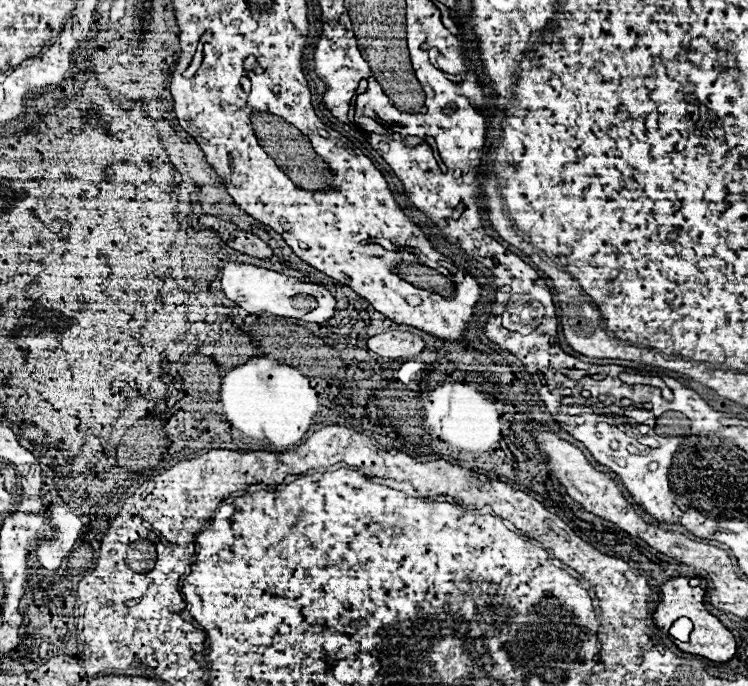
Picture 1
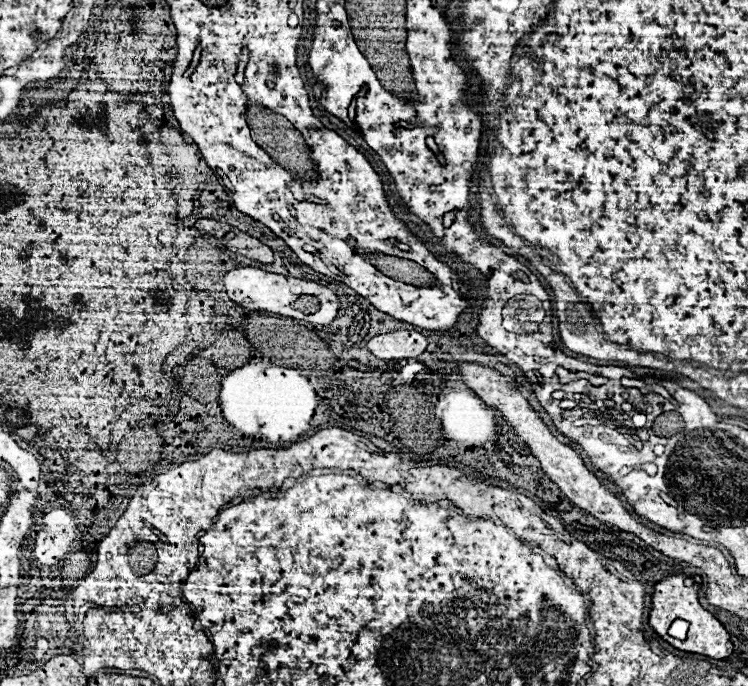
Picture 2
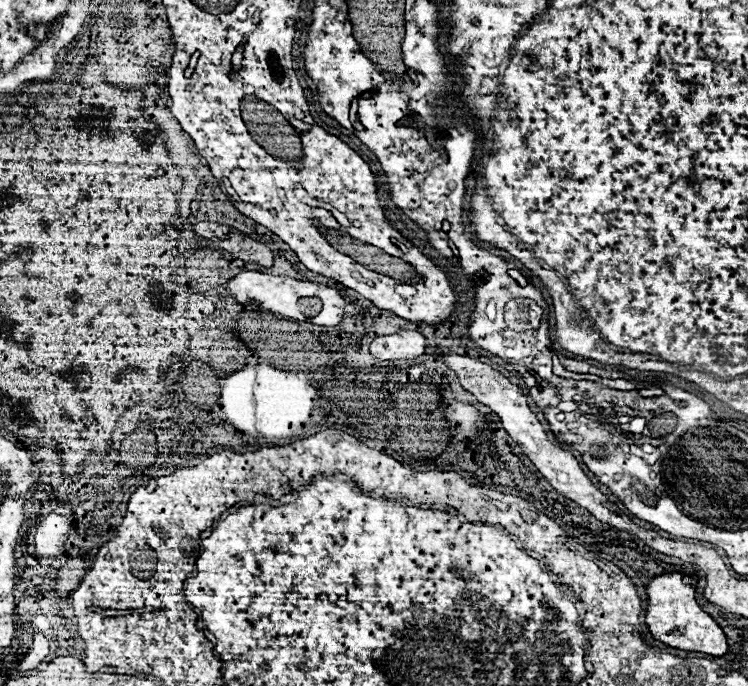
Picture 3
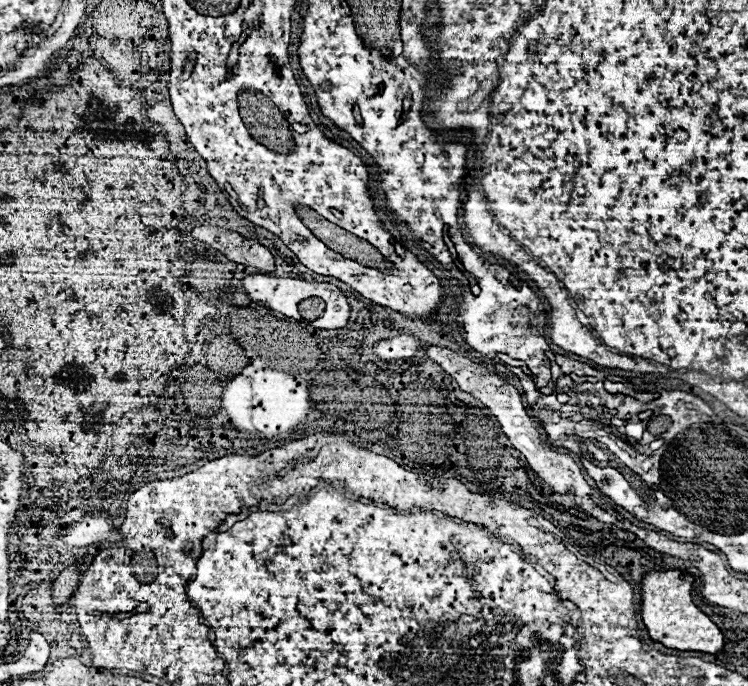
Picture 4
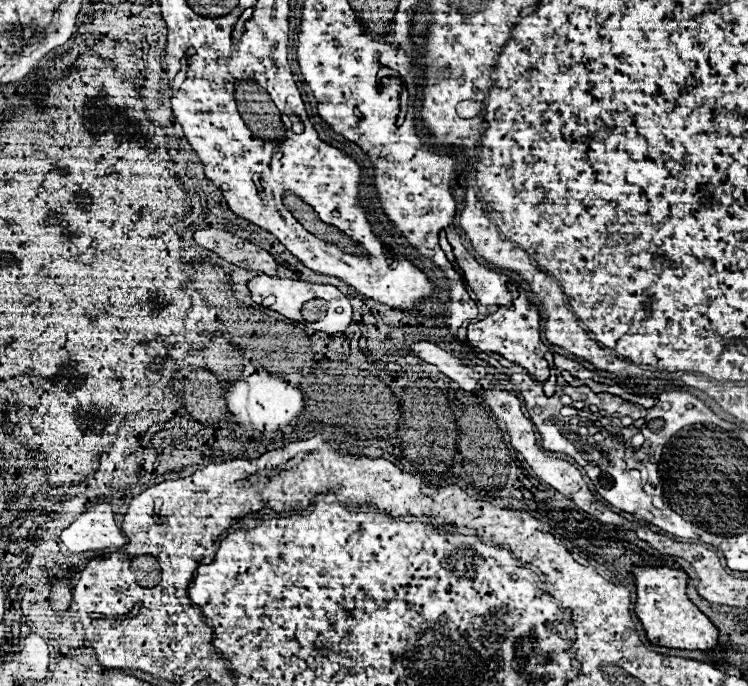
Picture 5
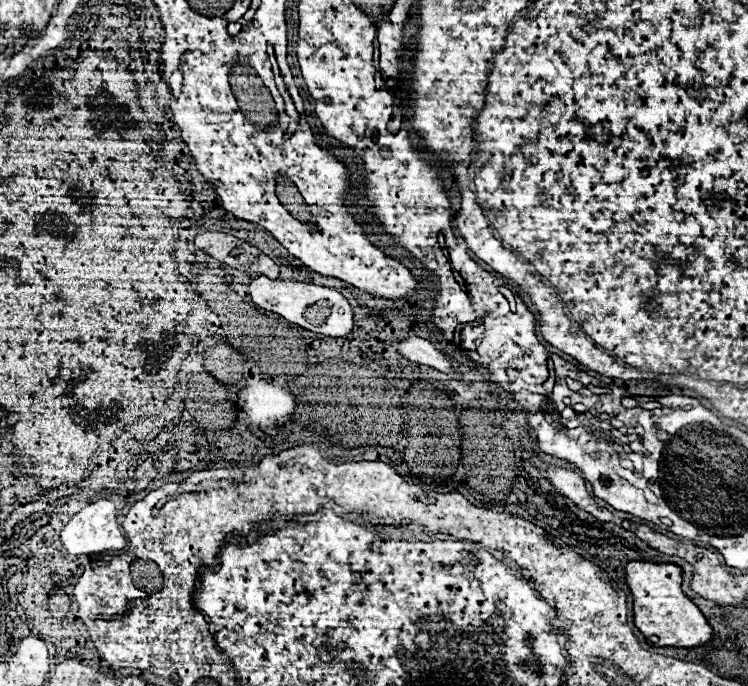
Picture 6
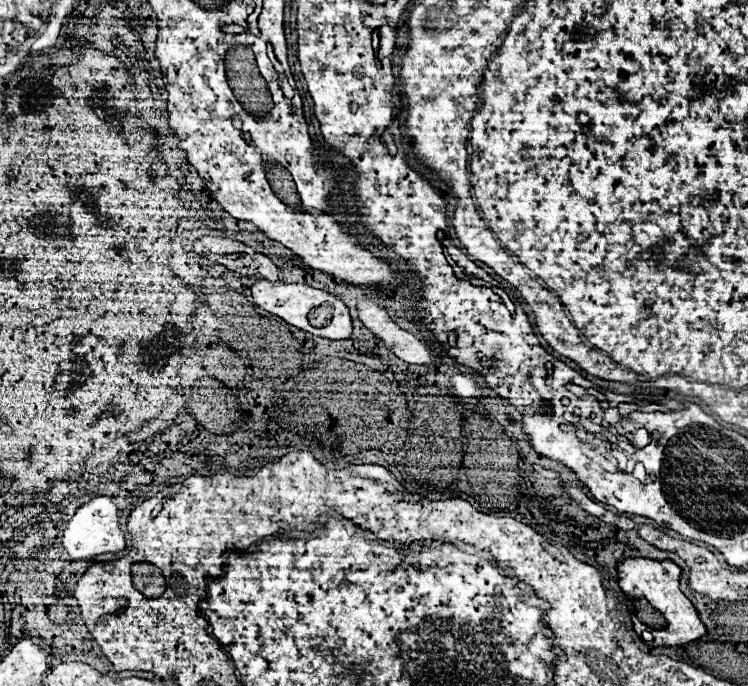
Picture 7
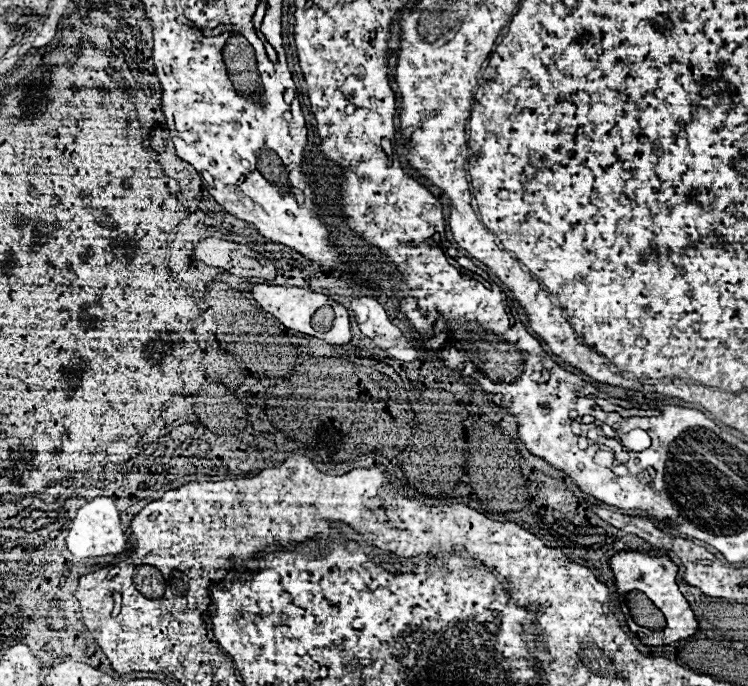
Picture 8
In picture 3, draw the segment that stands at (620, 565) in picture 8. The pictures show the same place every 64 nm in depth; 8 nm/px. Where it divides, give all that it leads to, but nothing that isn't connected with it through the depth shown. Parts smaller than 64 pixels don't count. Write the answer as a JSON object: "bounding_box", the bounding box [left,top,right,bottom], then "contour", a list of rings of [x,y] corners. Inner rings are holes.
{"bounding_box":[646,574,728,656],"contour":[[[664,574],[656,576],[648,584],[648,612],[646,612],[646,624],[656,640],[662,640],[664,644],[686,650],[686,652],[704,652],[710,656],[724,656],[728,652],[728,642],[726,634],[722,628],[712,620],[710,614],[706,614],[696,598],[694,586],[688,586],[682,582],[682,574]],[[674,628],[684,628],[682,634],[672,634]],[[718,644],[718,646],[716,646]]]}

